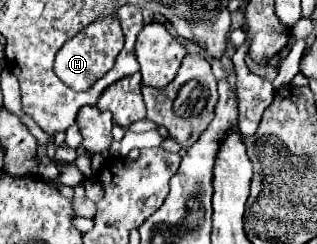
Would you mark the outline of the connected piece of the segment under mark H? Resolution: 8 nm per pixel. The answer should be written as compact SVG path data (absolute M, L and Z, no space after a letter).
M100 17L61 47L61 51L55 57L55 73L73 91L85 91L113 67L115 57L119 55L121 49L123 49L123 33L117 18Z

